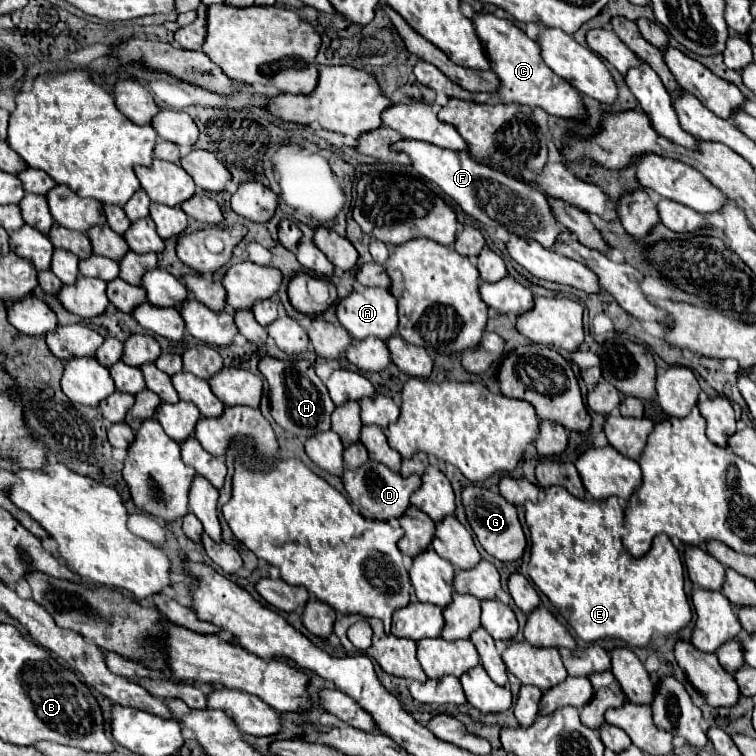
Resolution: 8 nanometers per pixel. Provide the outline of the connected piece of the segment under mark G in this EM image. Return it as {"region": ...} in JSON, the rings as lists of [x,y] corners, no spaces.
{"region":[[[468,486],[462,492],[462,502],[466,508],[466,518],[468,518],[474,534],[478,536],[482,548],[490,556],[494,556],[502,562],[516,562],[524,554],[526,536],[522,532],[516,508],[510,506],[510,502],[506,502],[500,494],[486,490],[486,488],[480,488],[480,486]]]}

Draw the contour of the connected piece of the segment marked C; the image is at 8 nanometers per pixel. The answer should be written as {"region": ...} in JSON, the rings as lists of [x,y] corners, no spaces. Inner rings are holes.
{"region":[[[476,12],[474,18],[474,28],[476,34],[480,38],[482,44],[486,44],[486,54],[490,60],[490,68],[498,74],[500,78],[500,86],[496,92],[468,92],[462,86],[454,84],[452,80],[448,80],[436,66],[418,60],[418,64],[414,66],[414,74],[418,78],[418,82],[434,88],[436,92],[446,92],[450,98],[460,98],[460,100],[472,100],[472,102],[514,102],[514,104],[526,104],[526,106],[540,106],[544,108],[548,114],[560,116],[560,118],[582,118],[584,116],[584,104],[580,94],[558,74],[554,74],[546,62],[540,56],[540,46],[536,40],[528,38],[526,32],[522,32],[518,26],[514,26],[510,20],[498,18],[494,14],[486,14],[486,12]]]}

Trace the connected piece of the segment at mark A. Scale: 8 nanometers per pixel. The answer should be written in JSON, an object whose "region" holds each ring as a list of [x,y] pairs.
{"region":[[[388,290],[352,292],[338,302],[336,316],[354,340],[376,336],[386,342],[398,332],[398,304]]]}

